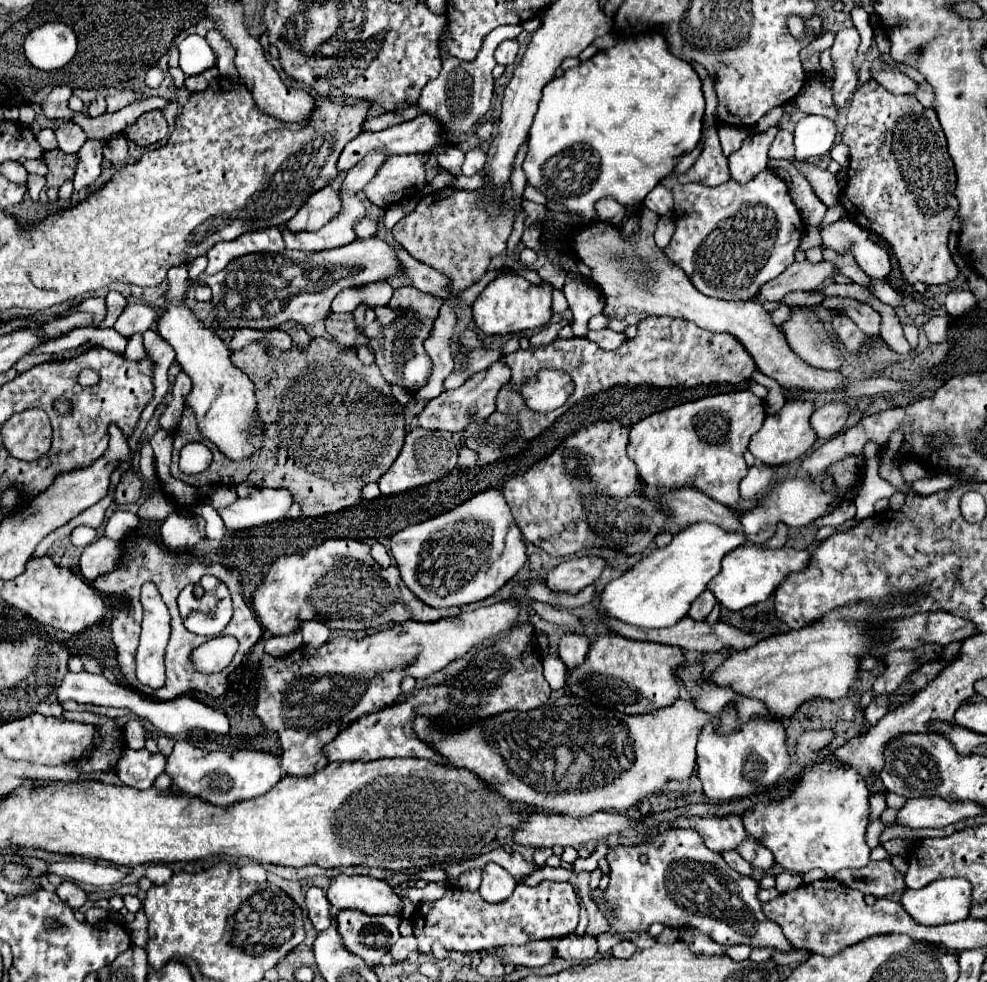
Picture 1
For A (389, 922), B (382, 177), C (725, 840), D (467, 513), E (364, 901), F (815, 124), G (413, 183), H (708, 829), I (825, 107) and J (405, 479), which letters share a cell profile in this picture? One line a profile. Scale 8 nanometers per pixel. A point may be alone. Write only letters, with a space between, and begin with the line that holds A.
A
B G
C H
D
E
F
I
J

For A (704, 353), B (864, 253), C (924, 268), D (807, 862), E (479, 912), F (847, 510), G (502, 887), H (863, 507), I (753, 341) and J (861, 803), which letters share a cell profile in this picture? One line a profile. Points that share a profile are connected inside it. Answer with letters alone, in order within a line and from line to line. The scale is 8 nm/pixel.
A
B
C
D J
E
F
G
H
I

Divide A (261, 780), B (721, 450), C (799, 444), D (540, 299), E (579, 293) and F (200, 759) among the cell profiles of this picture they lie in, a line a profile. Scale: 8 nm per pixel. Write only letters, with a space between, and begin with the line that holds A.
A F
B
C
D
E

